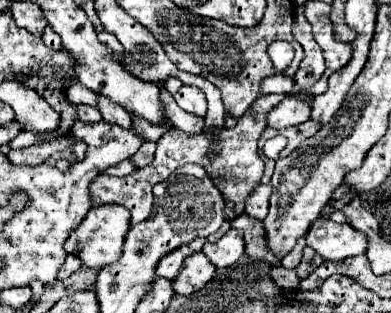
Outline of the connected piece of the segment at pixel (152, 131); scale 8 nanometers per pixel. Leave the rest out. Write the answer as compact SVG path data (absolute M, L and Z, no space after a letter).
M131 113L131 121L133 121L133 129L137 131L137 135L141 135L143 141L159 141L159 137L173 127L171 123L165 123L165 127L157 127L153 123L147 123L147 119L141 119L133 113Z

